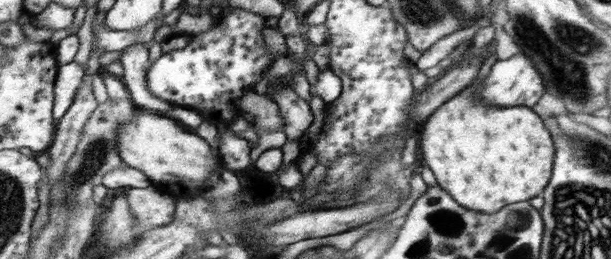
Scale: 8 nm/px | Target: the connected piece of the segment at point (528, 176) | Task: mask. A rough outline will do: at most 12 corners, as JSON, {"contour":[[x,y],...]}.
{"contour":[[496,61],[424,125],[437,184],[483,213],[552,175],[543,119],[477,97]]}

